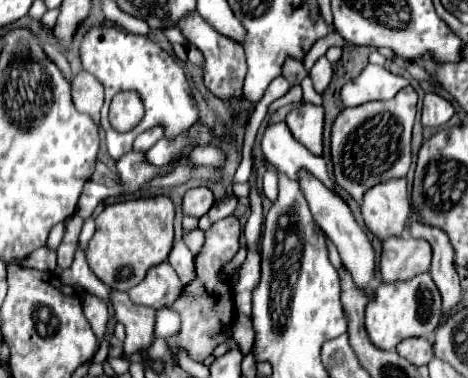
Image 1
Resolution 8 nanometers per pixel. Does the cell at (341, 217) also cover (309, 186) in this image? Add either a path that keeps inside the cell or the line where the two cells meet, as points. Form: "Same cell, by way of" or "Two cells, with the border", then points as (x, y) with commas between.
Same cell, by way of (327, 202)

